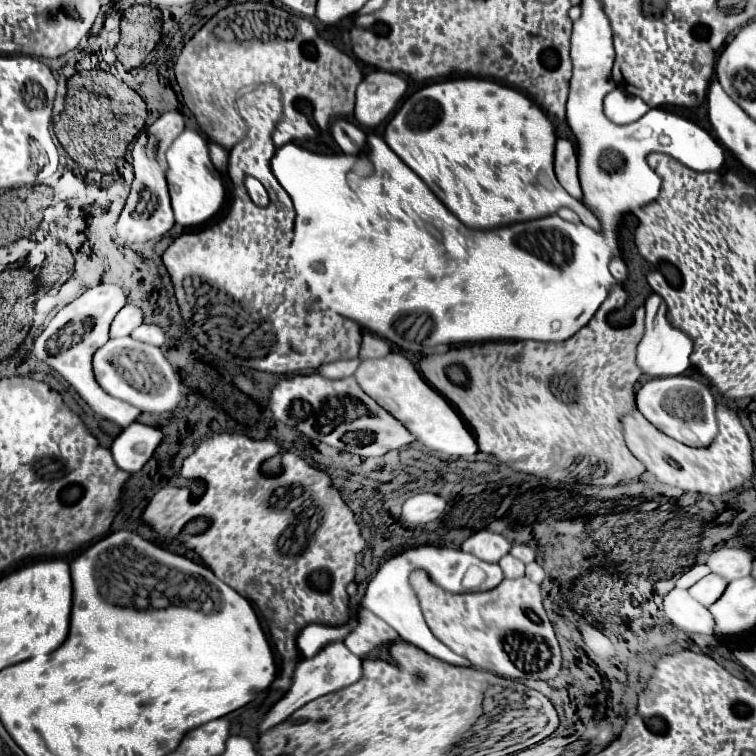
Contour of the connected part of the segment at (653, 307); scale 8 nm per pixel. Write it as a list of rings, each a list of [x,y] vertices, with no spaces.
[[[650,294],[644,302],[646,308],[646,332],[638,344],[636,352],[636,364],[640,366],[642,374],[646,376],[678,376],[684,374],[690,366],[690,354],[692,354],[692,340],[676,326],[672,326],[666,318],[666,302],[658,294]]]

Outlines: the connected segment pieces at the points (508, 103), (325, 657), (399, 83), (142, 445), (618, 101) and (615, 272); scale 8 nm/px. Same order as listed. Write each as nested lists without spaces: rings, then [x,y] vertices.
[[[461,76],[434,82],[430,84],[430,86],[424,86],[424,88],[420,88],[420,90],[416,90],[414,94],[410,94],[410,96],[404,100],[404,104],[400,106],[400,110],[398,110],[398,112],[390,118],[390,122],[386,124],[384,140],[386,140],[386,144],[398,154],[398,158],[400,158],[408,168],[412,168],[412,170],[426,182],[426,186],[440,198],[440,202],[442,202],[460,222],[464,222],[464,224],[470,226],[470,228],[486,230],[486,228],[508,226],[508,224],[514,224],[514,222],[526,222],[526,220],[534,220],[534,218],[540,218],[540,216],[550,216],[550,214],[554,214],[554,212],[556,212],[558,208],[562,208],[562,206],[574,210],[586,226],[598,228],[598,220],[592,216],[592,212],[588,212],[582,202],[578,202],[576,198],[572,198],[570,194],[566,194],[566,190],[560,186],[560,182],[558,182],[556,176],[554,176],[554,166],[552,166],[552,162],[554,162],[554,144],[556,144],[554,124],[552,124],[550,118],[540,110],[540,106],[536,106],[526,94],[518,92],[516,88],[504,86],[504,84],[494,82],[494,80],[486,80],[486,78],[472,76]]]
[[[330,643],[316,655],[316,658],[300,658],[298,664],[296,664],[296,670],[294,670],[292,688],[262,718],[262,722],[258,724],[258,734],[262,734],[262,730],[270,730],[270,728],[286,722],[286,718],[290,718],[294,714],[294,710],[302,708],[304,704],[312,702],[314,698],[320,698],[324,694],[342,690],[342,688],[358,682],[360,678],[362,678],[362,658],[354,656],[343,643]]]
[[[370,72],[356,90],[356,108],[354,108],[354,120],[360,126],[374,128],[382,120],[386,120],[400,98],[406,94],[406,80],[392,72]]]
[[[132,422],[118,434],[110,450],[122,470],[140,472],[142,466],[152,458],[154,450],[160,446],[162,438],[164,434],[160,428]]]
[[[622,88],[612,90],[606,98],[604,98],[604,114],[616,122],[616,124],[628,124],[638,120],[640,116],[644,116],[650,110],[648,104],[642,102],[642,98],[628,94]]]
[[[614,258],[614,260],[610,262],[610,272],[612,272],[612,276],[614,276],[616,280],[620,280],[620,282],[626,282],[626,280],[628,280],[628,266],[626,266],[626,262],[624,262],[622,258]]]

